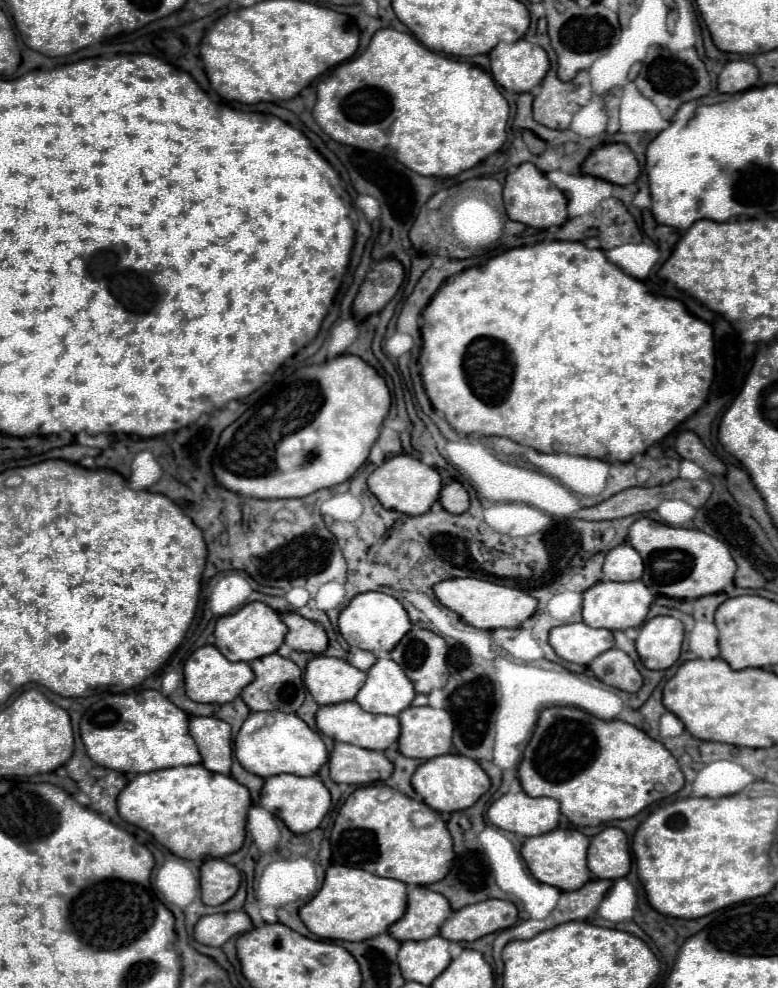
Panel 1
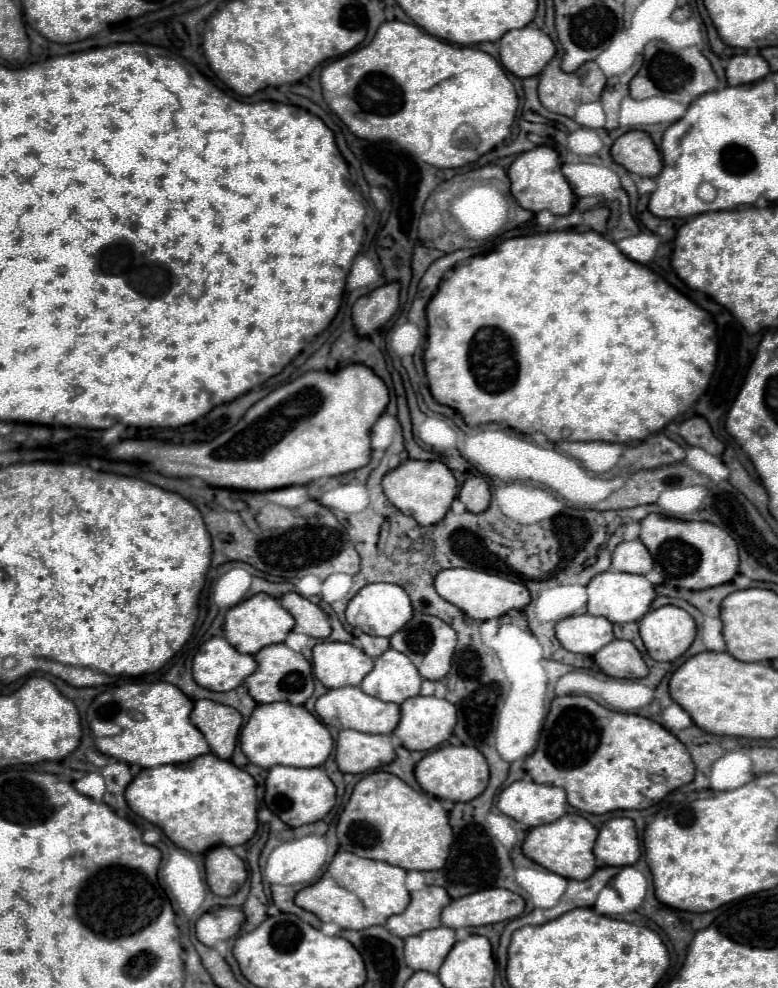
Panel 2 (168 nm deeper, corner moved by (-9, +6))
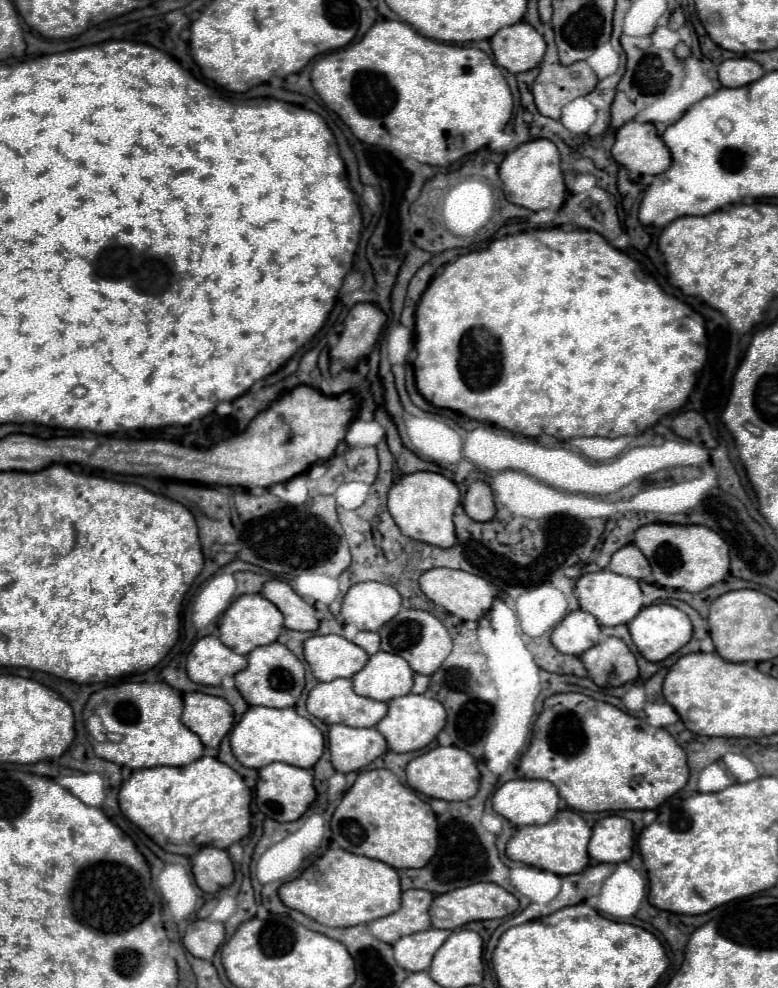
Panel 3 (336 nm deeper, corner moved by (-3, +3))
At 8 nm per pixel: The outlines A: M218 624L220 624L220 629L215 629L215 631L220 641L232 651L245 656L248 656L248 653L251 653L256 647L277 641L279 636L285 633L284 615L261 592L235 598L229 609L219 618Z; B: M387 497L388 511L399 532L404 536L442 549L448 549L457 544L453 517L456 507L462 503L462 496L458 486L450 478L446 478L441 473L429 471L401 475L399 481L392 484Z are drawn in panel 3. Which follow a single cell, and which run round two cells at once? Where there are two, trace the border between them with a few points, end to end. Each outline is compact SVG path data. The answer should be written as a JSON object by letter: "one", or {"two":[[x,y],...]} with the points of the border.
{"A":"one","B":"one"}

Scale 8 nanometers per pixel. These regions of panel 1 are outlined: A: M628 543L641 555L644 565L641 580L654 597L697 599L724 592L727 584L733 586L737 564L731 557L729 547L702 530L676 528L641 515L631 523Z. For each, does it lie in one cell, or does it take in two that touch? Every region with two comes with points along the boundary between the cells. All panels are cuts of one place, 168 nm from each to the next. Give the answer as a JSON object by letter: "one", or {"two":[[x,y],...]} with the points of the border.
{"A":"one"}

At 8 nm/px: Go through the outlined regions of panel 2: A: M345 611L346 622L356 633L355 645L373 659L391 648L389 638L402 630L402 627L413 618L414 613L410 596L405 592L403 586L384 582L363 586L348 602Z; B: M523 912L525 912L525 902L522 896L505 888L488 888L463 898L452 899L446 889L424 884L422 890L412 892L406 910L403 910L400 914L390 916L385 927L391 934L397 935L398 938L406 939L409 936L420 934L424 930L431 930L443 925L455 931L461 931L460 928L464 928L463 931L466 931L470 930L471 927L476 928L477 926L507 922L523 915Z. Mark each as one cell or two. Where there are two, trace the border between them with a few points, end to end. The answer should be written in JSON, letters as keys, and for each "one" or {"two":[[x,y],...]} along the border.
{"A":{"two":[[356,634],[363,632],[388,639]]},"B":{"two":[[452,899],[440,912],[442,925]]}}

